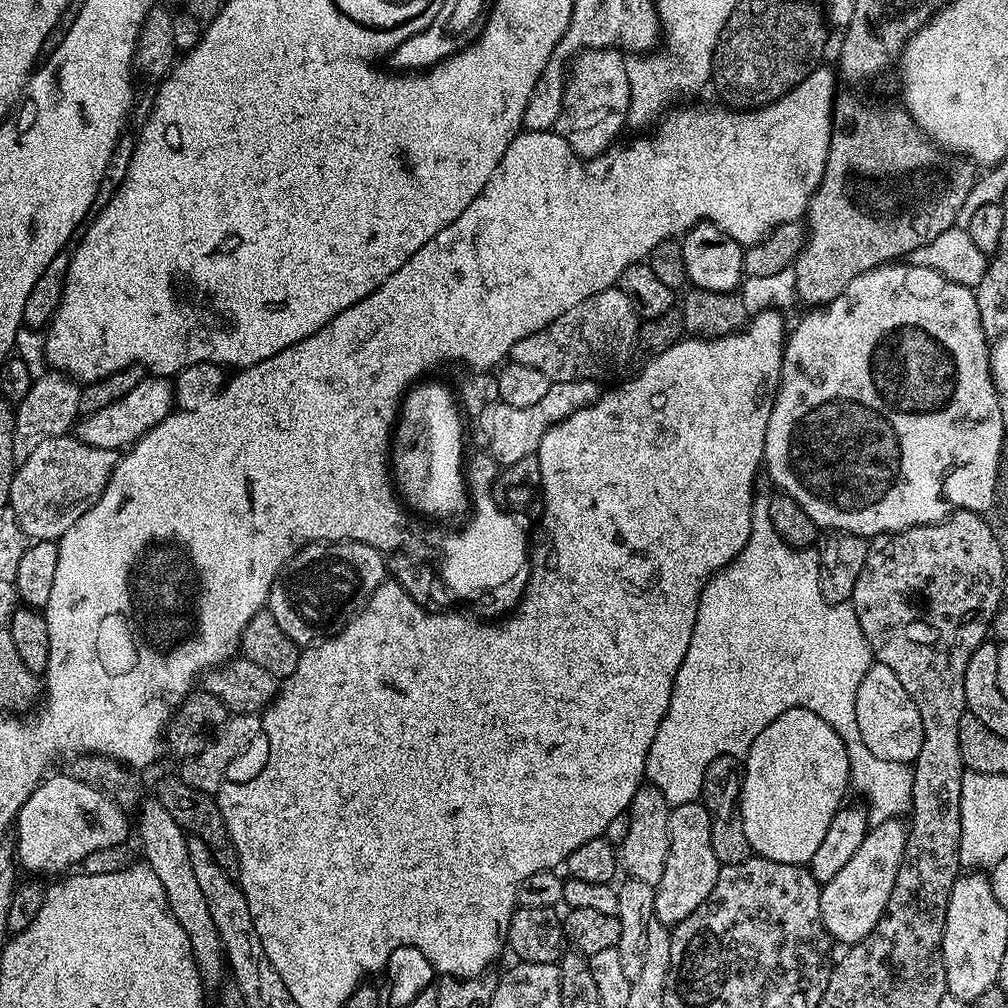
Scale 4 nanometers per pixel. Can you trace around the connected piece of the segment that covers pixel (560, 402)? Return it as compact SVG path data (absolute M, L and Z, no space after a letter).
M594 380L558 382L552 383L550 390L546 390L546 395L534 402L534 406L510 406L502 403L490 406L484 412L482 421L483 427L488 427L487 451L500 466L507 466L527 455L537 454L542 434L546 434L548 428L553 428L558 422L568 420L570 414L590 406L600 397L601 391L601 385Z

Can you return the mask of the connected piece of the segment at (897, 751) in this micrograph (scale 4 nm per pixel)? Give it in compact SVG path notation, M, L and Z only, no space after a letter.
M873 663L858 686L854 710L862 742L866 750L874 754L874 758L886 758L886 762L902 762L906 765L916 761L918 750L922 750L922 718L914 698L906 694L902 682L898 682L898 674L894 674L890 666Z

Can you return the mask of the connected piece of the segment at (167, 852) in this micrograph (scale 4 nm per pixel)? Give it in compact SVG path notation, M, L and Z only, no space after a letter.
M159 798L147 800L145 799L138 808L140 844L144 847L143 859L150 866L150 870L158 874L158 882L162 882L162 890L166 890L170 910L182 926L182 930L186 930L186 938L190 938L190 950L196 959L200 979L208 986L216 983L219 985L225 979L224 974L226 976L224 943L214 918L210 918L210 906L206 906L206 894L202 894L202 886L198 886L198 874L194 874L194 866L188 853L188 836L184 829L178 826L178 822L170 818L166 806L162 806Z

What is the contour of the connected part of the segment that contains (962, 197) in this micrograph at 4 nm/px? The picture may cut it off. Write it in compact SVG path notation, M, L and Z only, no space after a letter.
M841 95L832 114L826 170L818 190L808 203L804 248L794 265L799 303L808 304L804 306L828 304L838 298L838 294L842 294L858 274L897 258L906 258L918 250L918 246L934 242L938 234L950 230L959 221L962 202L966 202L966 194L970 194L977 179L977 165L933 144L914 122L907 108L883 108L880 104L867 104L856 96Z

